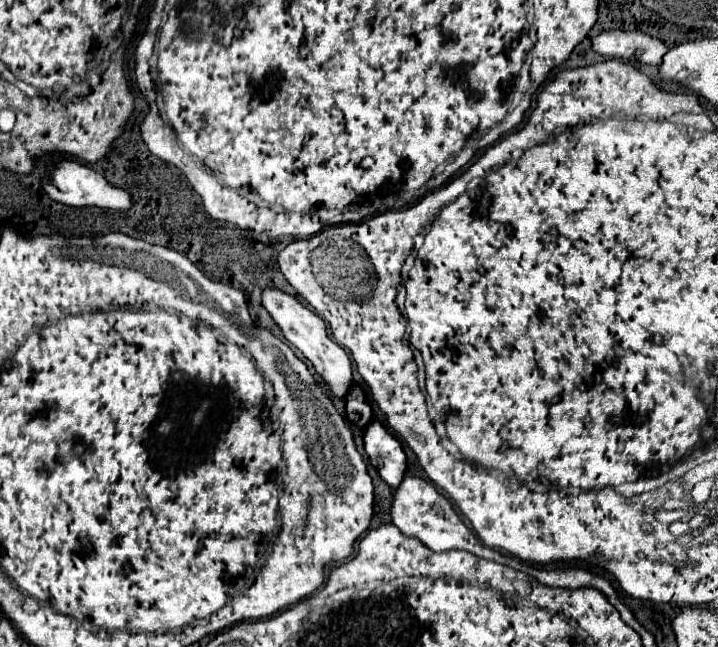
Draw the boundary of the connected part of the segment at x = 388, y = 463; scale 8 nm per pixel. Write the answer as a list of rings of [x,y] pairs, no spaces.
[[[370,420],[368,428],[364,430],[364,450],[370,464],[380,472],[382,480],[388,482],[390,488],[400,486],[406,472],[406,454],[402,452],[400,442],[382,426],[382,422]]]

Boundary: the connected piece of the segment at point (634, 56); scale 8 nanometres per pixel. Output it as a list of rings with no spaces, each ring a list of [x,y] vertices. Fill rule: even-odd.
[[[610,30],[592,40],[592,50],[604,58],[636,60],[640,64],[660,66],[662,56],[668,52],[668,46],[662,40],[642,32]]]

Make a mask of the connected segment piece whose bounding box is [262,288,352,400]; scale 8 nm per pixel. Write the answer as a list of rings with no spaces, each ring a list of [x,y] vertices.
[[[264,288],[262,290],[262,306],[268,310],[272,320],[280,326],[284,338],[292,346],[296,346],[312,362],[312,366],[316,368],[320,378],[326,380],[326,384],[330,386],[332,394],[338,396],[340,400],[344,400],[344,394],[346,394],[348,386],[352,384],[352,366],[350,366],[350,358],[344,352],[344,348],[328,338],[324,320],[320,316],[316,316],[310,308],[300,304],[294,296],[286,294],[278,288]]]

